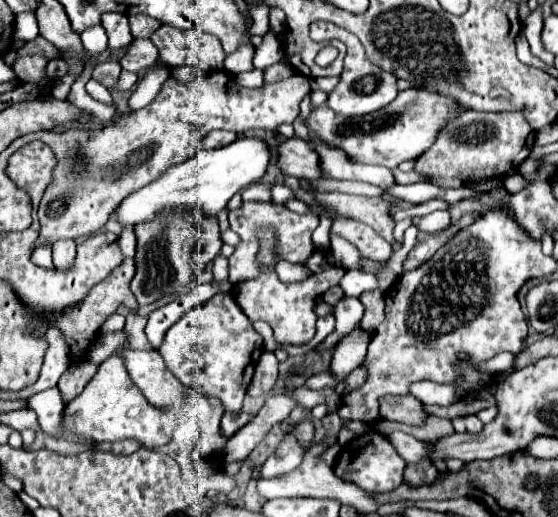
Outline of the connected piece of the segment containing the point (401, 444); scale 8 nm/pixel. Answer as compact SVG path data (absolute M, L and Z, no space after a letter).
M395 431L395 433L389 435L389 439L391 439L391 443L395 445L397 453L399 453L407 463L421 461L421 459L429 457L429 453L427 453L427 449L425 449L425 443L417 441L415 437L411 437L411 435L407 435L407 433Z

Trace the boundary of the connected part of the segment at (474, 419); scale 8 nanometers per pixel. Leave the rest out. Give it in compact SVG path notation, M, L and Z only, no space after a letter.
M465 415L453 419L453 427L457 433L479 433L483 429L483 423L479 421L477 415Z

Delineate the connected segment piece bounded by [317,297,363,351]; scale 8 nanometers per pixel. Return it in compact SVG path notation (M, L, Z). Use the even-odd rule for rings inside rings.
M345 297L341 303L337 303L334 306L333 315L336 319L335 333L329 335L317 347L317 351L323 351L323 349L335 345L343 335L347 335L349 331L353 331L359 325L361 317L363 317L363 305L361 305L361 301L357 297Z

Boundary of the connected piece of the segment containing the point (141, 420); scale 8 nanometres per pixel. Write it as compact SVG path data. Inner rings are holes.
M121 351L113 353L105 363L99 365L95 377L87 383L83 393L69 401L61 415L63 429L91 441L91 443L113 443L121 439L139 439L143 447L155 449L167 445L175 429L175 411L153 407L141 393L139 387L129 381Z

